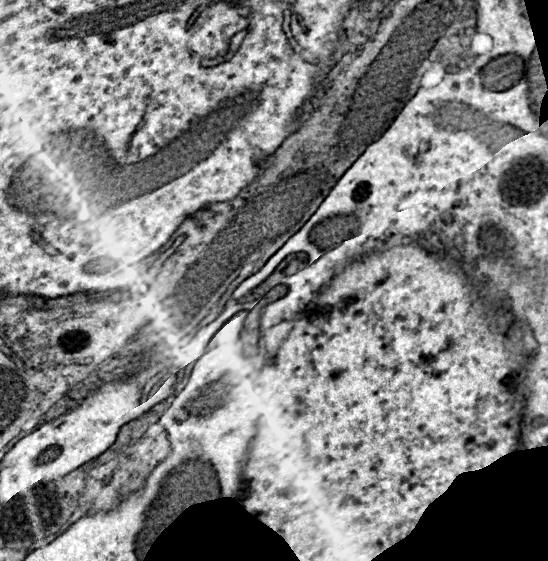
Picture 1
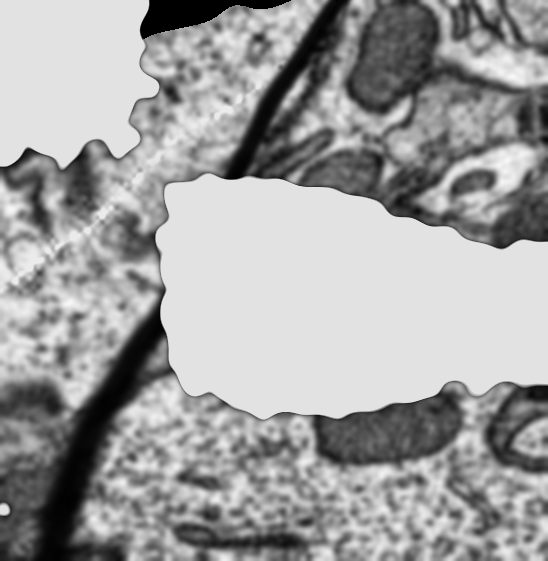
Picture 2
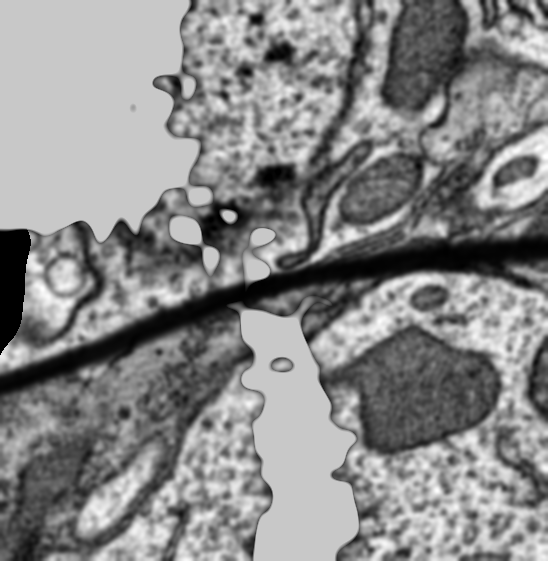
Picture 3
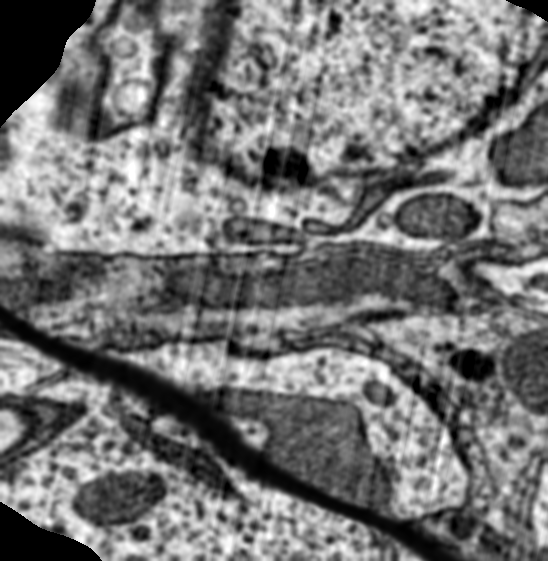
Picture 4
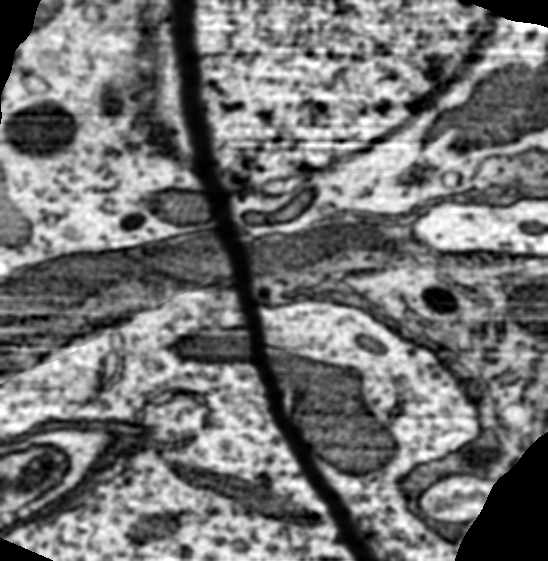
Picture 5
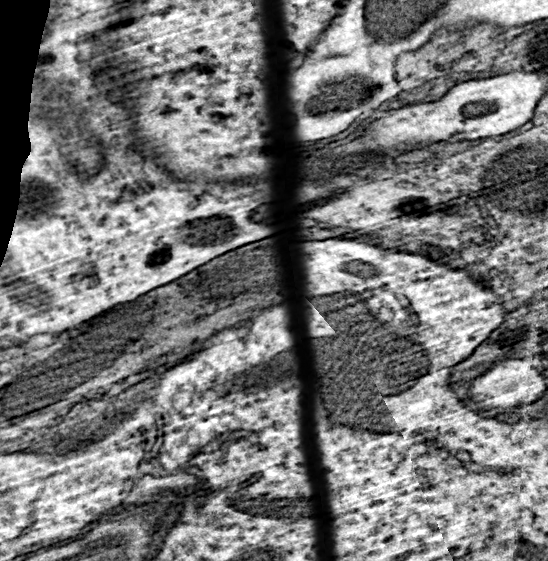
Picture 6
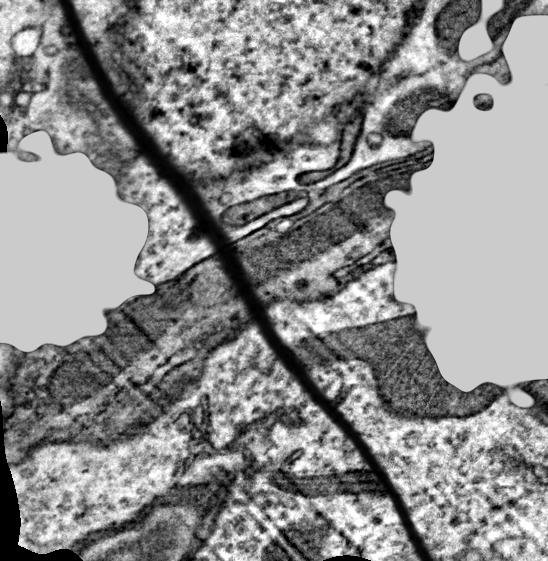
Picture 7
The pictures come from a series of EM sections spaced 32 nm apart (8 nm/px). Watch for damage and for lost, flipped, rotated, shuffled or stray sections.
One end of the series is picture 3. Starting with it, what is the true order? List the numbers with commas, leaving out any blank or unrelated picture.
3, 2, 4, 7, 6, 1, 5

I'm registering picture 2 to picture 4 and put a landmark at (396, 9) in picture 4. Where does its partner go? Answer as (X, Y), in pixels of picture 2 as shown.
(222, 54)

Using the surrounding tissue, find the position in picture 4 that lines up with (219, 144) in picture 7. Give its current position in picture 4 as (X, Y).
(257, 149)

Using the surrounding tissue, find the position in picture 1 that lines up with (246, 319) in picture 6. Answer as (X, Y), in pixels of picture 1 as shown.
(259, 166)

